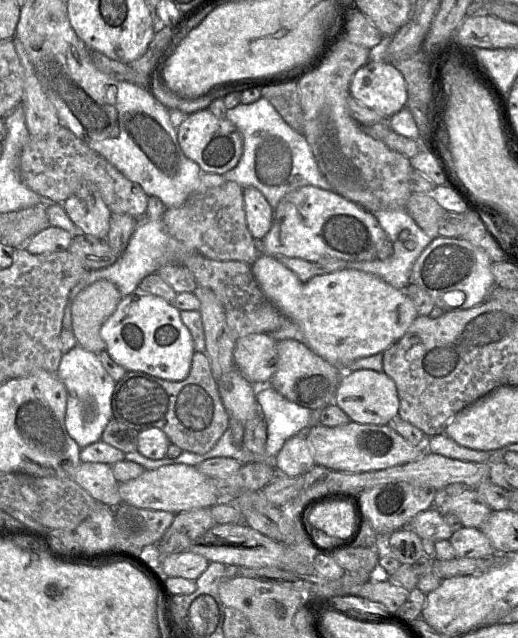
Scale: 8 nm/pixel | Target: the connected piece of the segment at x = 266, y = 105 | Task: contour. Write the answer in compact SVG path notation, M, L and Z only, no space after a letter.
M260 97L250 104L240 103L227 109L224 118L238 129L243 139L242 155L234 168L223 174L224 178L241 187L258 189L273 210L284 195L302 186L333 191L319 170L304 135L288 125L267 99Z

